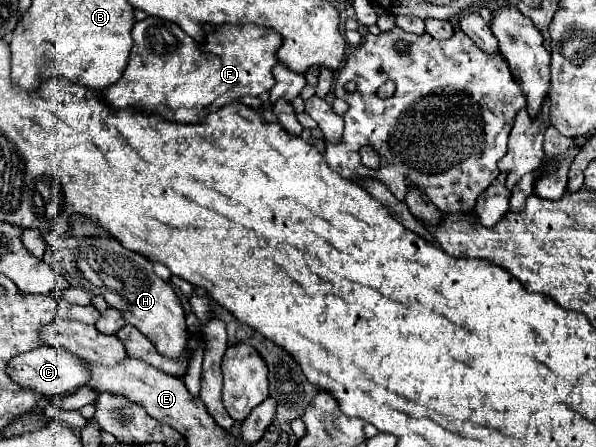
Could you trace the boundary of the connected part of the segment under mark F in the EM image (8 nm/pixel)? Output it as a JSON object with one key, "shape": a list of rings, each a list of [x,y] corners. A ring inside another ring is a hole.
{"shape":[[[147,16],[145,20],[135,22],[131,32],[135,44],[131,50],[129,64],[121,80],[103,90],[103,98],[115,108],[139,108],[145,112],[159,114],[173,122],[197,124],[203,122],[207,114],[217,112],[219,108],[231,104],[237,98],[259,96],[261,92],[273,88],[275,78],[271,70],[277,64],[277,50],[283,44],[279,32],[255,24],[221,24],[221,26],[207,24],[207,28],[203,30],[205,30],[205,42],[199,44],[169,20]]]}

